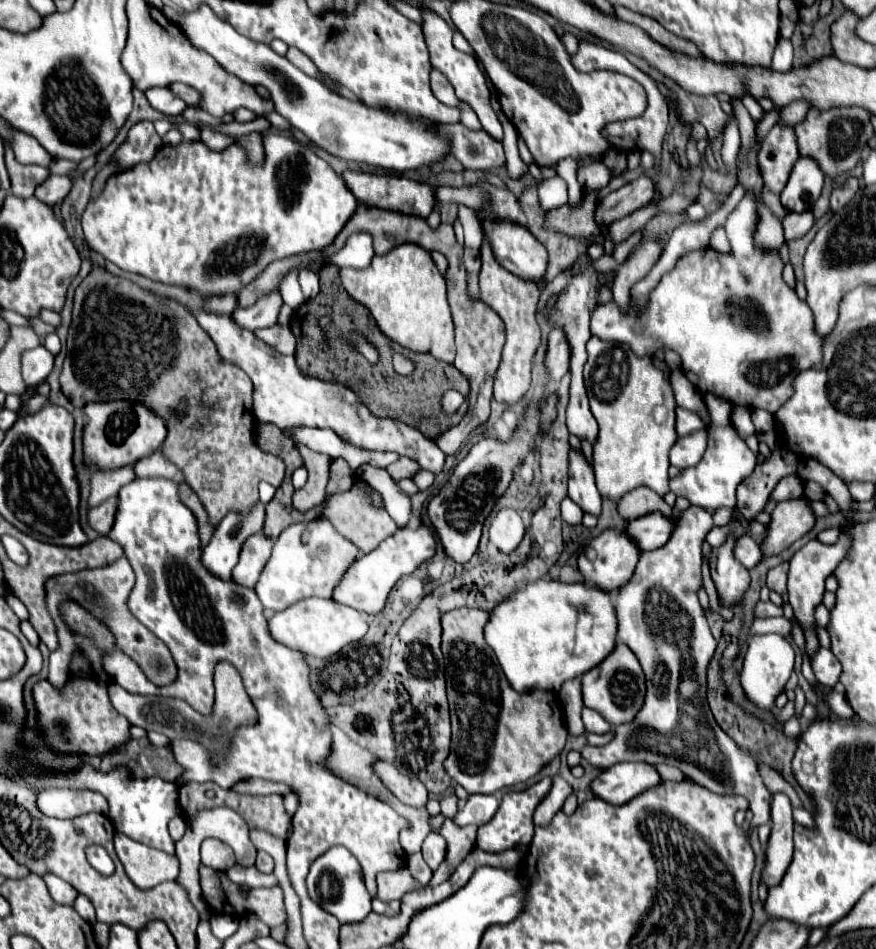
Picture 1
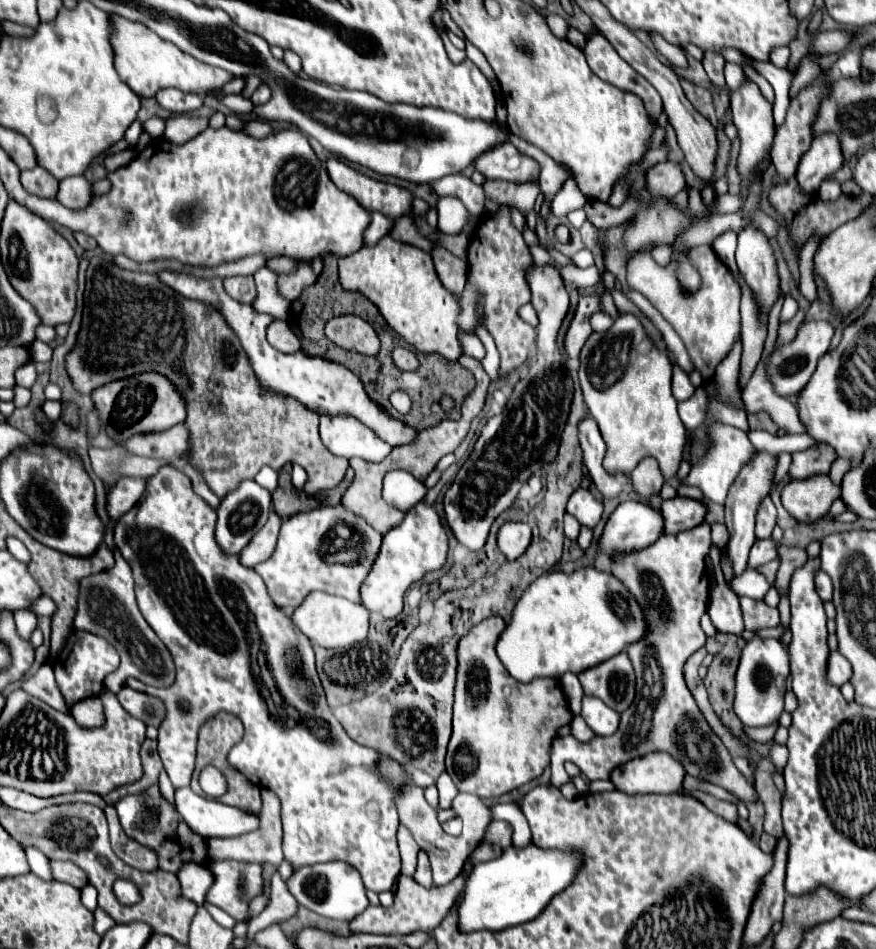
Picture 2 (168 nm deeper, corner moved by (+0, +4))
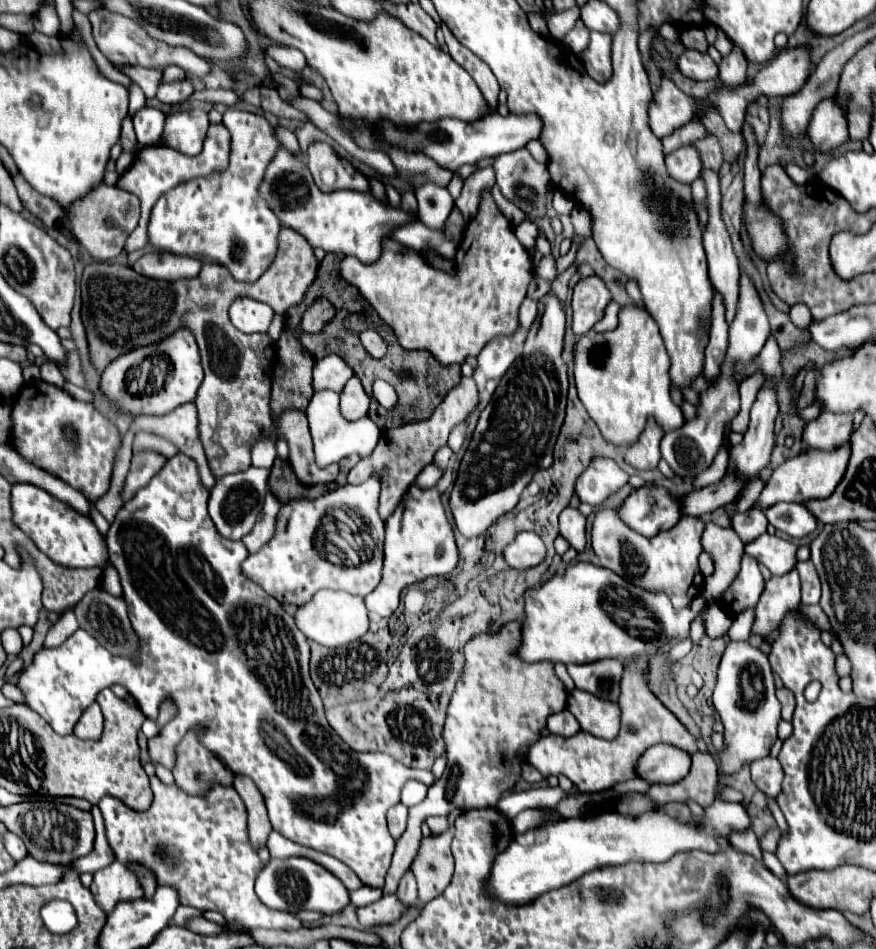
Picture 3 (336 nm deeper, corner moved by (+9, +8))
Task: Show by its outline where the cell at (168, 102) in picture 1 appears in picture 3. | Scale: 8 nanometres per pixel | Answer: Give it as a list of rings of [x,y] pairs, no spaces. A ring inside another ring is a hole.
[[[184,80],[184,82],[172,82],[172,84],[162,84],[156,92],[156,98],[164,104],[178,104],[178,102],[184,102],[192,96],[194,88],[190,84],[190,80]]]

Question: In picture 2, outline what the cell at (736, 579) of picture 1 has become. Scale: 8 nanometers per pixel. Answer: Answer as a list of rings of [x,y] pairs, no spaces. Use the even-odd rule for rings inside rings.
[[[757,450],[753,454],[753,458],[743,466],[743,470],[735,478],[735,482],[731,484],[731,490],[727,494],[727,500],[725,500],[725,526],[731,534],[727,552],[729,552],[729,558],[733,560],[733,570],[735,570],[737,576],[743,574],[745,568],[747,568],[749,548],[755,542],[755,514],[759,510],[759,502],[763,502],[763,498],[769,494],[769,490],[773,486],[775,466],[777,466],[777,456],[775,454]]]

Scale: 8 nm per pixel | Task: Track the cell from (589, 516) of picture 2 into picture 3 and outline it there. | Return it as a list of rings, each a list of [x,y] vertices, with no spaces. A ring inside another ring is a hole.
[[[564,508],[560,512],[560,534],[574,546],[578,552],[586,546],[586,516],[578,508]]]

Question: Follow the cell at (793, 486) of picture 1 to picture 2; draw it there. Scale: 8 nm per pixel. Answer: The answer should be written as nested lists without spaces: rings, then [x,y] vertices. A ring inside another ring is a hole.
[[[817,442],[813,448],[793,454],[789,476],[797,480],[807,478],[809,474],[827,474],[835,458],[837,454],[831,446],[827,446],[825,442]]]

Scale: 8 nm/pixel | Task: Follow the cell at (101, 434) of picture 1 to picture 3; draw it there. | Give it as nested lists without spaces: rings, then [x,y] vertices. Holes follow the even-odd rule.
[[[178,330],[166,342],[156,344],[156,348],[144,346],[142,350],[132,350],[116,358],[100,376],[100,392],[124,414],[162,416],[176,406],[192,402],[200,382],[202,366],[194,336],[188,330]]]

